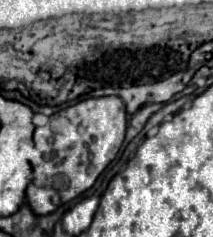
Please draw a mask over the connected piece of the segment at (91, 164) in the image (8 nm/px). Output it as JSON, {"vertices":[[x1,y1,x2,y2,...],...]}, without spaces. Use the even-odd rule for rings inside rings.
{"vertices":[[116,96,88,98,70,108,62,116,52,116,50,122,34,130,34,144,42,152,40,164,34,166,32,182,26,188,26,202,34,214,46,216,56,212,64,202,76,200,94,186,104,168,118,156,126,134,128,114]]}

